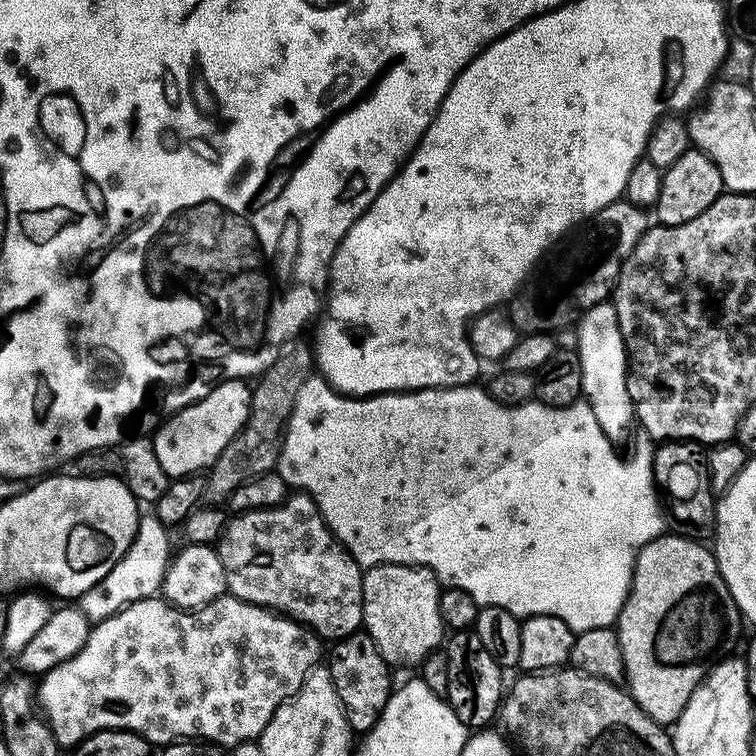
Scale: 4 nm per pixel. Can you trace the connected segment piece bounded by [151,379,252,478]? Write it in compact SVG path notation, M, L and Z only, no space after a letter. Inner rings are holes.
M243 379L223 380L206 398L172 413L163 421L164 425L151 437L154 454L162 462L162 470L170 478L189 477L201 470L211 468L212 464L226 450L226 442L242 430L248 421L252 388Z

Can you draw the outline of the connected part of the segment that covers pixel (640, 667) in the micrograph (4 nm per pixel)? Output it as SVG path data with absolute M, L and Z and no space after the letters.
M661 534L657 536L655 540L649 542L649 544L645 544L636 554L636 564L632 567L632 585L628 587L628 596L624 599L624 605L620 611L620 616L616 619L614 626L619 638L619 648L622 650L626 691L631 694L634 702L639 708L643 709L652 719L659 721L662 725L667 725L676 719L676 710L668 710L670 704L672 704L674 700L671 698L669 698L669 700L658 700L658 698L656 698L656 692L658 692L658 690L654 688L654 684L658 684L658 682L646 682L646 680L648 680L648 674L644 672L644 654L646 654L648 666L650 666L650 657L652 657L652 664L657 661L662 665L683 666L685 668L690 666L691 668L698 668L703 674L707 675L709 667L714 660L712 655L715 654L716 647L718 647L720 643L728 644L731 640L736 640L740 636L742 617L738 610L738 606L734 602L734 598L730 594L730 590L726 586L722 574L718 570L718 562L716 561L713 549L711 547L704 547L708 546L705 546L699 540L690 540L687 536L678 536L675 534Z

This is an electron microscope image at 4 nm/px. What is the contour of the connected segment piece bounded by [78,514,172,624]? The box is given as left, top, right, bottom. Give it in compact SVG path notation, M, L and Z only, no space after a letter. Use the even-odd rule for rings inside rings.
M154 514L139 517L135 537L126 554L111 568L106 578L99 580L86 594L79 597L78 607L90 623L100 623L135 601L151 599L161 589L172 556L167 533L167 527Z

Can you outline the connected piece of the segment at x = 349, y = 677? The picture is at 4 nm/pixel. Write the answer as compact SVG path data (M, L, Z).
M361 630L346 638L335 641L326 652L326 667L334 682L334 690L338 690L338 698L344 707L346 722L353 733L367 734L376 727L378 718L394 691L390 666L378 654L378 646L374 646L374 638Z

